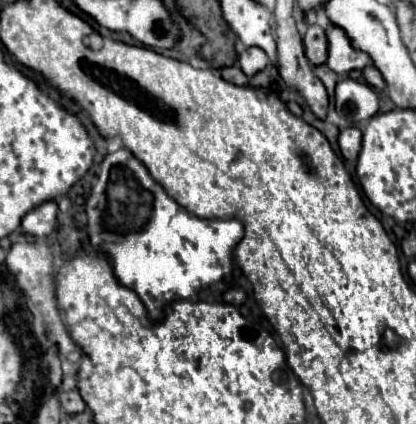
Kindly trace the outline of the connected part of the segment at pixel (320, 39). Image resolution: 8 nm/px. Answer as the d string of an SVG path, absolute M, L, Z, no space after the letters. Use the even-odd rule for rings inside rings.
M310 25L308 27L304 43L306 43L306 55L308 55L308 59L314 65L326 63L326 57L328 57L328 39L326 39L326 31L320 25Z

